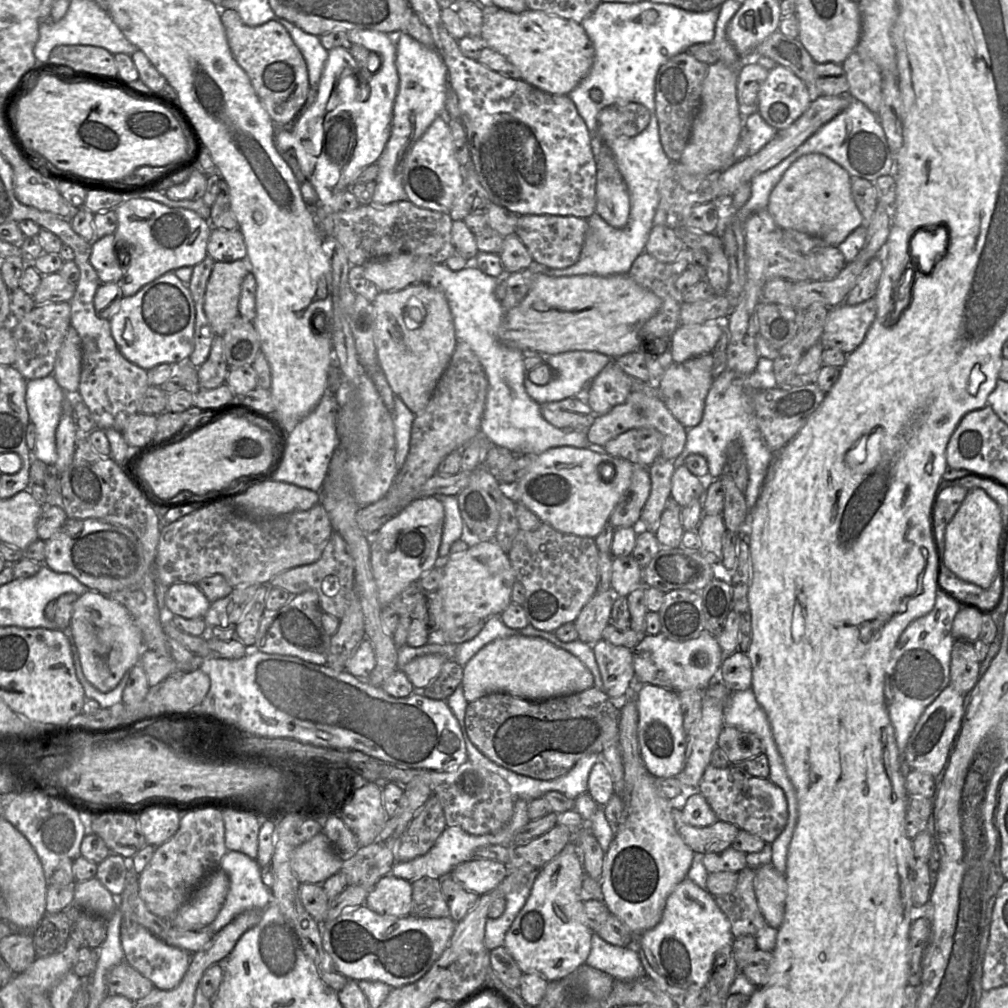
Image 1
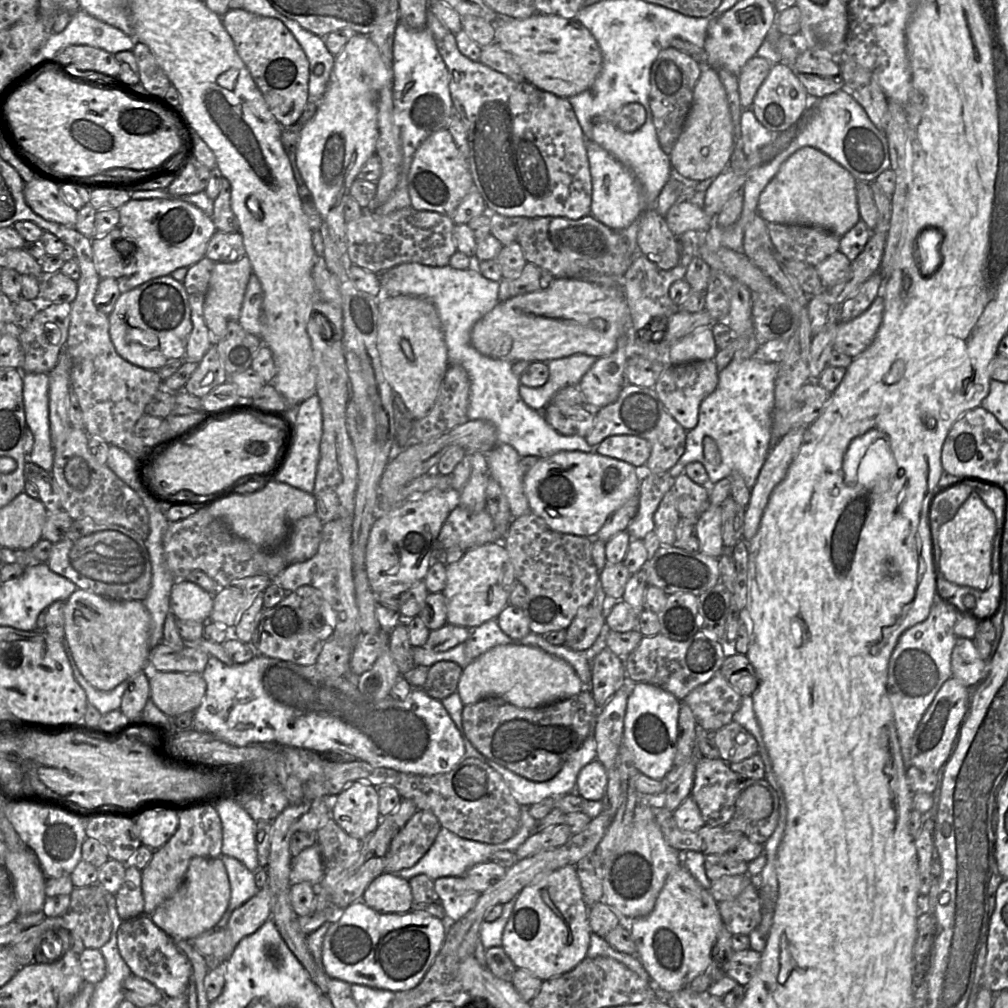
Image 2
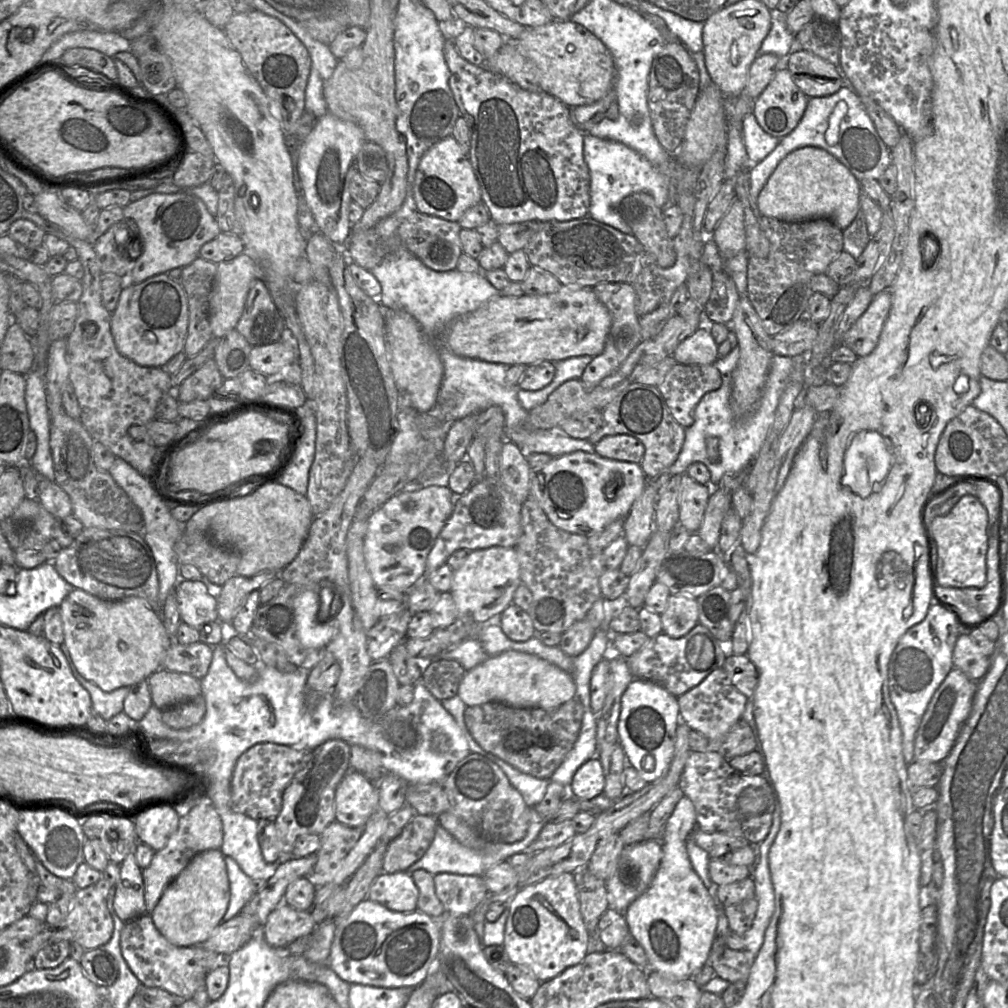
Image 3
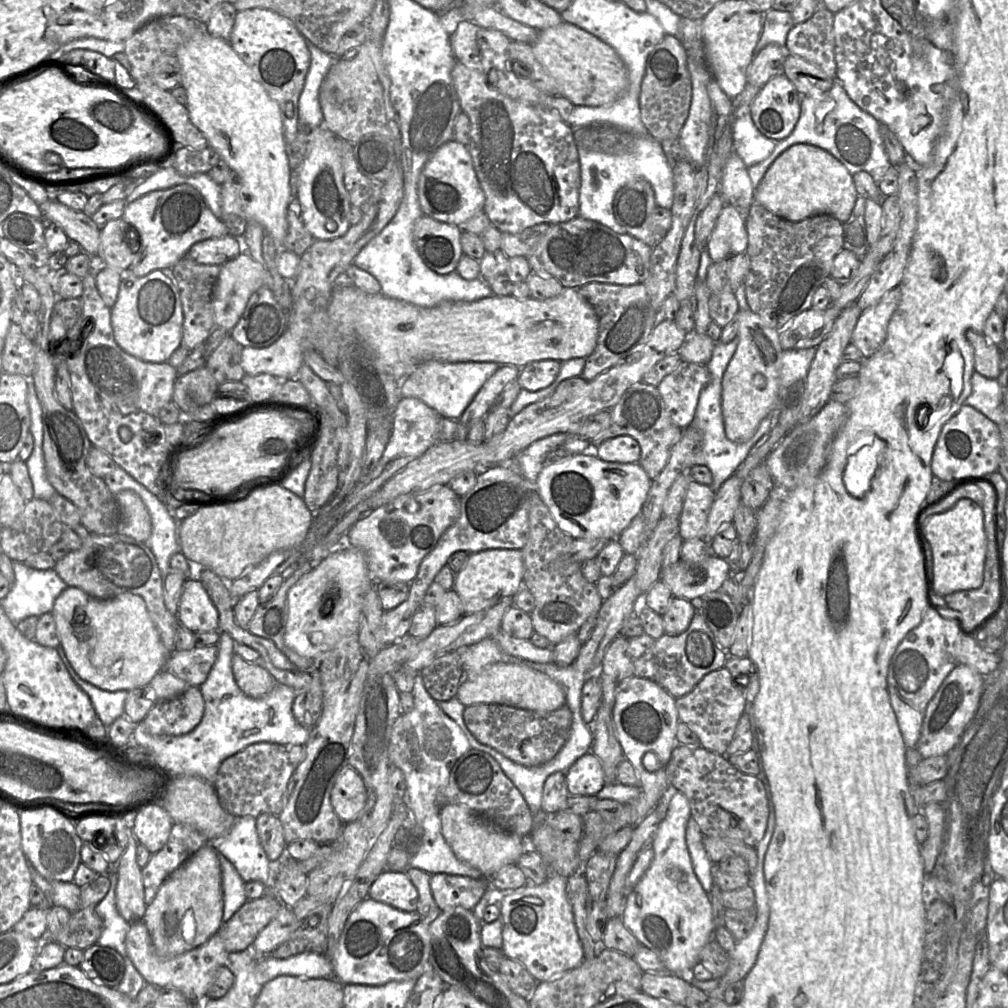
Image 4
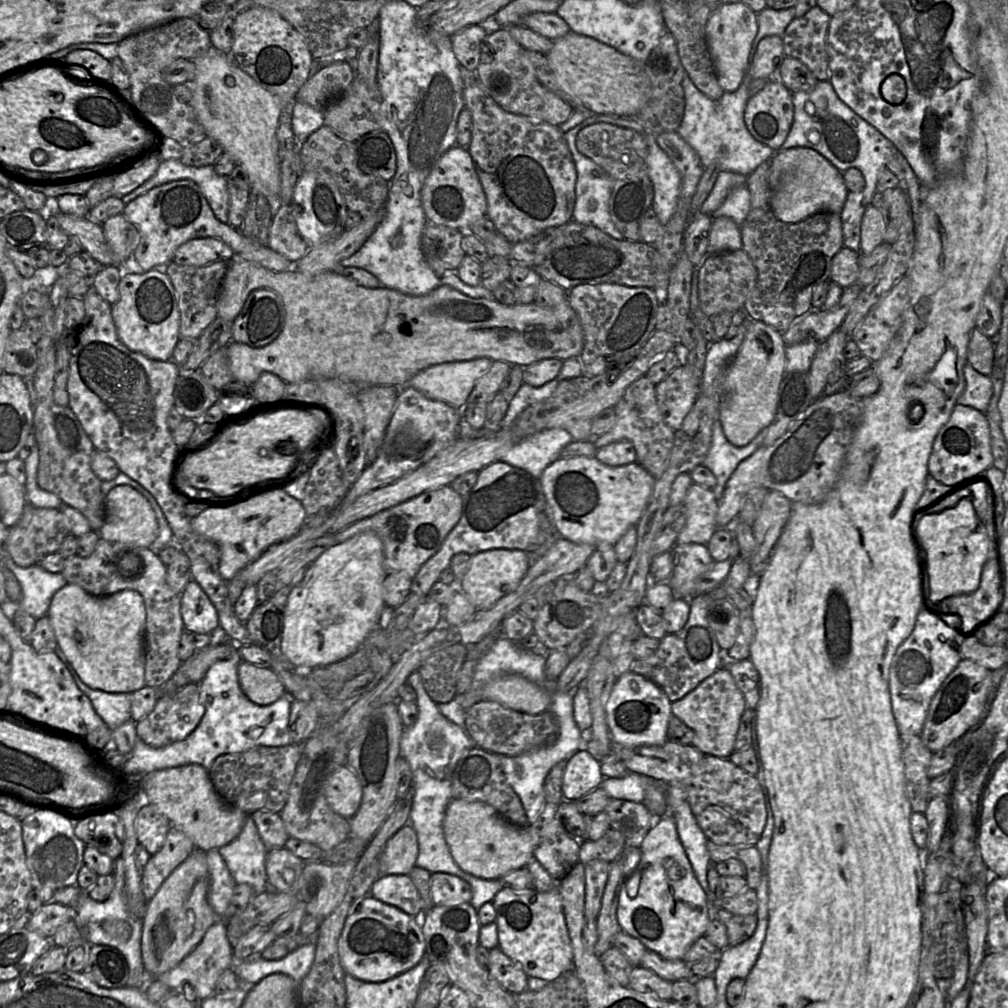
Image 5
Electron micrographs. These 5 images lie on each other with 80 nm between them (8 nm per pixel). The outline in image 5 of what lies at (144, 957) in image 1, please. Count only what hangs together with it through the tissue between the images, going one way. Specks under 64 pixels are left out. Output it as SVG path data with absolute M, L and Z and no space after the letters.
M218 919L207 930L200 943L178 965L154 978L160 979L170 990L184 984L191 985L198 1000L201 1002L213 995L220 975L233 967L232 951L233 949L227 937L225 921Z

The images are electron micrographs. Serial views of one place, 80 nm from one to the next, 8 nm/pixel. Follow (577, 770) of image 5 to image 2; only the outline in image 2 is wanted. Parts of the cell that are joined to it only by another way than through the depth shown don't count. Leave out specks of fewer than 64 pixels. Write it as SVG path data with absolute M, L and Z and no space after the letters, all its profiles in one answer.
M595 759L579 772L575 793L586 800L602 800L607 781L607 770L599 760Z

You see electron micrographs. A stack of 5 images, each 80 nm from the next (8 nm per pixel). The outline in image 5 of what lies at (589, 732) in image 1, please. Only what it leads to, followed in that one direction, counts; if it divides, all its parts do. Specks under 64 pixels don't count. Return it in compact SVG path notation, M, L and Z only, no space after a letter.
M479 701L465 712L465 726L475 747L486 752L518 756L525 752L554 745L560 736L558 718L551 711L531 715L495 701Z

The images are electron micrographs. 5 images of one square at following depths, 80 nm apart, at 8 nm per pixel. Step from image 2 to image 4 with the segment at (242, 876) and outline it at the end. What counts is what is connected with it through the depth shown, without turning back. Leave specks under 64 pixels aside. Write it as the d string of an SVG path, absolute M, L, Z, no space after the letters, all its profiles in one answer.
M221 853L218 858L222 873L223 889L223 923L228 921L231 916L248 900L245 896L245 882L233 864Z

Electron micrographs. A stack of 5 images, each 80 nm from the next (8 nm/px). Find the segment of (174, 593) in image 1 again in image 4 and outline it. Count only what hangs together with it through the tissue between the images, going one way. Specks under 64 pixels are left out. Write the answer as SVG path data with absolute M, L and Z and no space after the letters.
M188 577L183 584L178 604L179 625L193 632L219 630L219 614L202 583Z

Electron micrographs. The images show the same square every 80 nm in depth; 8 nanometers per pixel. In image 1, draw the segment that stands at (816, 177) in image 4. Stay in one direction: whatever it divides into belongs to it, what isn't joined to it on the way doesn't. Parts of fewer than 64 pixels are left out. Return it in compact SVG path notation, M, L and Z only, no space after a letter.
M820 153L803 155L790 165L771 191L766 209L782 229L819 237L832 246L843 242L853 230L864 224L851 195L849 173Z

